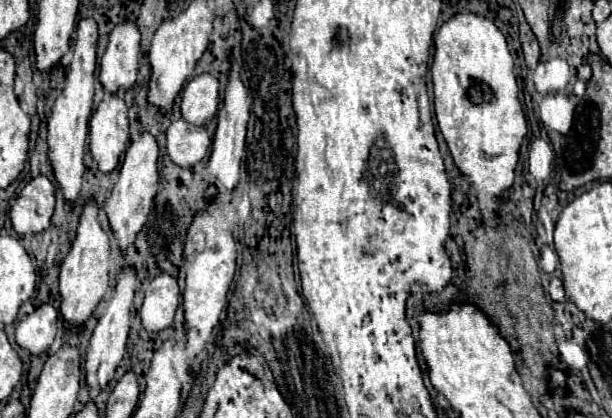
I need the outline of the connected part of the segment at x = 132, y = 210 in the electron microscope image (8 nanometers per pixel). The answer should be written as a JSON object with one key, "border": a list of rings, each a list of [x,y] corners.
{"border":[[[145,131],[135,135],[131,139],[131,145],[125,151],[123,165],[121,165],[121,171],[119,171],[119,179],[113,185],[111,197],[107,199],[107,207],[105,207],[111,229],[115,231],[121,249],[127,249],[129,245],[133,245],[137,233],[145,225],[147,215],[153,207],[153,199],[157,195],[157,185],[159,185],[157,157],[159,157],[159,149],[157,149],[155,137],[151,133],[145,133]]]}

